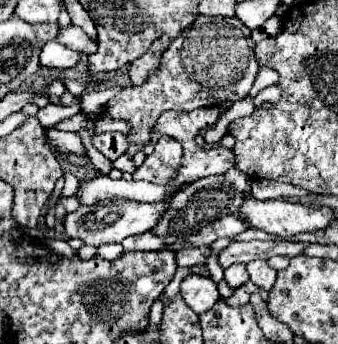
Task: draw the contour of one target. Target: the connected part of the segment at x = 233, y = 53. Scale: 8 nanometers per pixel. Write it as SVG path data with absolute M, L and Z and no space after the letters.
M197 16L197 20L189 28L185 28L175 40L171 40L169 48L163 52L163 56L159 60L159 68L149 72L147 80L141 86L125 88L113 100L109 100L103 110L103 116L113 118L113 120L125 120L129 124L129 132L125 134L127 142L129 142L127 154L135 154L151 142L155 120L159 118L159 114L163 110L191 112L195 108L217 106L217 104L225 104L227 100L237 102L237 100L245 98L249 94L249 90L255 82L255 76L257 76L257 70L259 70L253 48L255 48L255 42L251 40L251 30L245 24L241 24L239 18L235 18L235 16L231 16L231 18Z

